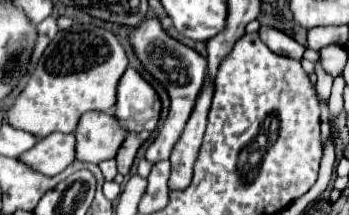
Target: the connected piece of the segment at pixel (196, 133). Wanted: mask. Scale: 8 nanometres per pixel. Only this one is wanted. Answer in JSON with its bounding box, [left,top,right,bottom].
[168,85,214,191]

